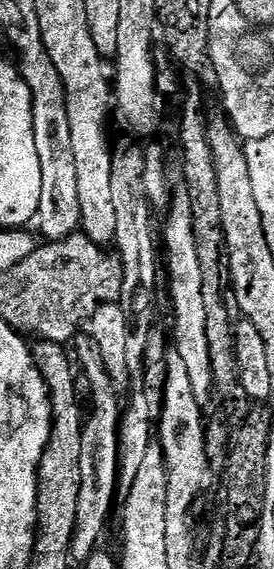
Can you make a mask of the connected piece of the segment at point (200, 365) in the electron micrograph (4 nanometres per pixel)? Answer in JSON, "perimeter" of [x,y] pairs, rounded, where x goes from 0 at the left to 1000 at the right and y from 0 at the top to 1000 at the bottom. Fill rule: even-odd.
{"perimeter":[[[657,330],[657,336],[631,339],[620,348],[620,360],[609,364],[613,385],[599,390],[599,429],[591,422],[591,439],[613,445],[613,499],[628,506],[628,552],[642,561],[631,562],[628,587],[620,580],[624,606],[650,619],[650,626],[664,626],[664,634],[679,640],[679,656],[693,661],[693,682],[708,685],[708,703],[719,705],[734,717],[755,715],[755,707],[781,699],[781,654],[766,647],[766,603],[752,591],[752,534],[737,527],[737,471],[723,464],[723,429],[708,422],[708,366],[693,355],[693,344],[682,332]]]}

